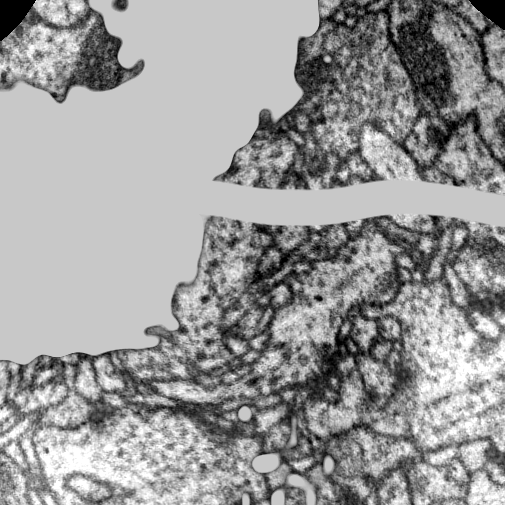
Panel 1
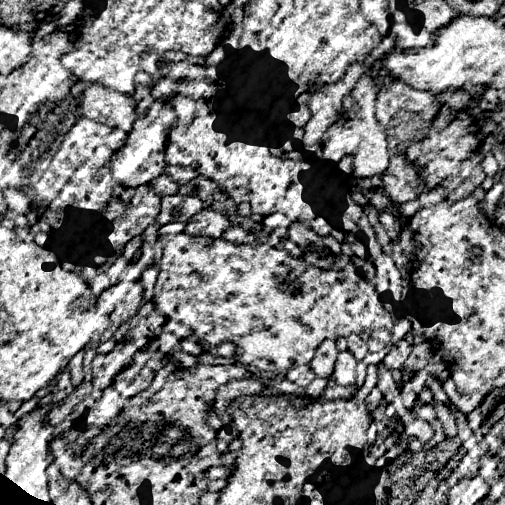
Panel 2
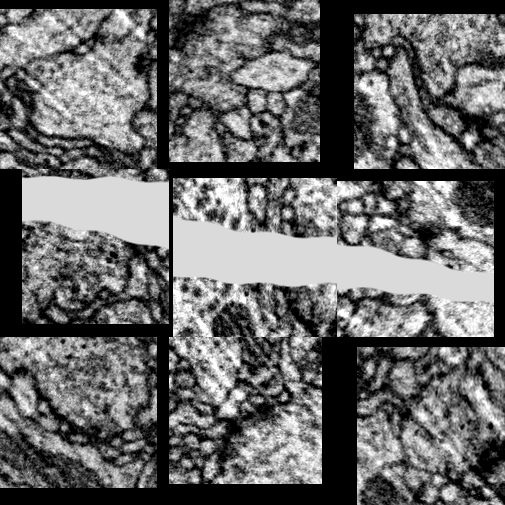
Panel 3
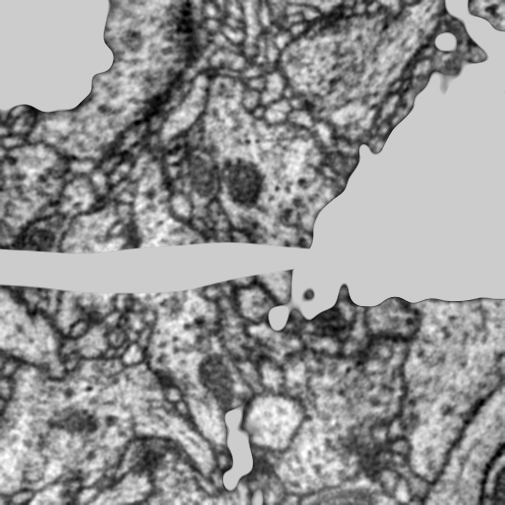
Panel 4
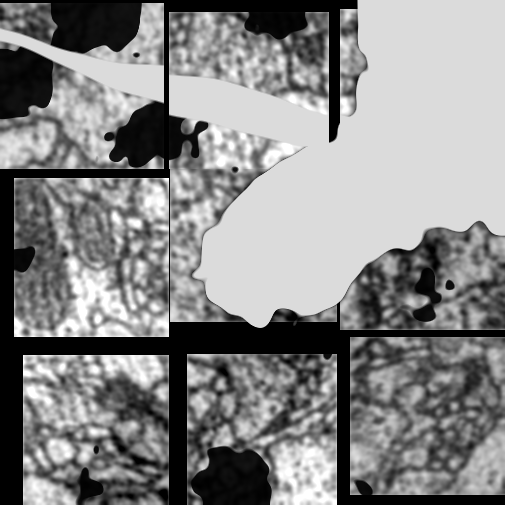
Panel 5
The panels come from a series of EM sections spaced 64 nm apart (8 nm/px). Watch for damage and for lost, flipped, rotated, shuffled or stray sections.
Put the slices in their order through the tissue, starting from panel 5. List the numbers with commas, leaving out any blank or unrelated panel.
5, 1, 2, 4, 3

